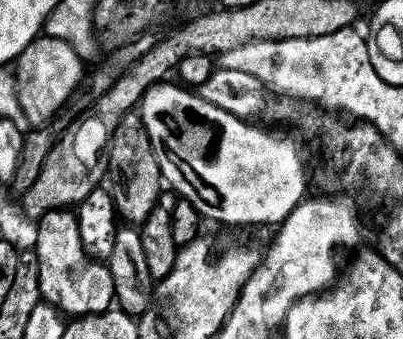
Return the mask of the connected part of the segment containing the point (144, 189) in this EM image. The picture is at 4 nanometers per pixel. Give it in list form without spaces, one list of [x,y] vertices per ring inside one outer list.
[[[125,114],[120,117],[121,125],[111,136],[111,172],[117,175],[117,184],[121,187],[121,200],[119,196],[119,212],[134,225],[141,226],[149,219],[157,204],[161,200],[163,193],[163,177],[157,151],[153,148],[153,143],[145,124],[140,115]]]

